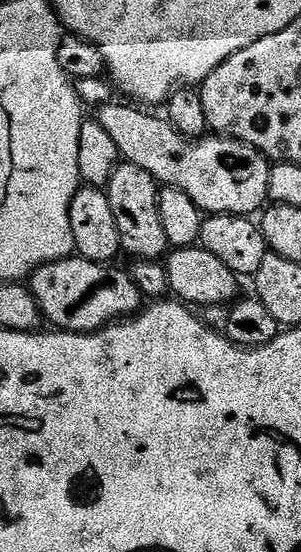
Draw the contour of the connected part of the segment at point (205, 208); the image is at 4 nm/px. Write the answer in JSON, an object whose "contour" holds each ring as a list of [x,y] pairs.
{"contour":[[[112,101],[98,108],[97,121],[101,129],[105,129],[109,137],[113,137],[122,162],[132,163],[145,169],[145,173],[150,173],[163,187],[181,189],[181,193],[186,193],[199,206],[199,210],[207,215],[251,217],[254,216],[254,211],[259,213],[264,210],[268,202],[272,160],[266,159],[253,145],[231,139],[228,135],[208,133],[202,137],[188,137],[181,134],[167,118],[159,116],[158,119],[147,111],[150,110],[140,109],[127,101]]]}

